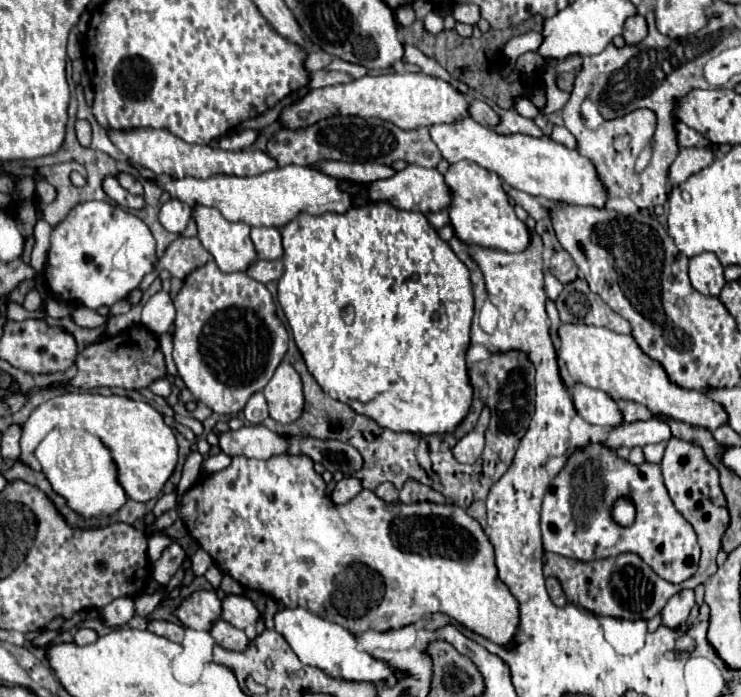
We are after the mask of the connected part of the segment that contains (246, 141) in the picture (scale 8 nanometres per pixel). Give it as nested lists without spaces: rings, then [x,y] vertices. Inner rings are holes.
[[[244,130],[238,134],[228,134],[220,138],[220,148],[222,150],[244,150],[252,146],[256,138],[258,138],[258,130]]]

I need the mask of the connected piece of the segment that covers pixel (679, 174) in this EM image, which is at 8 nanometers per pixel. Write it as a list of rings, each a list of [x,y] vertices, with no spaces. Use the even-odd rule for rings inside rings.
[[[708,146],[706,148],[682,148],[670,166],[672,186],[678,186],[694,172],[700,172],[702,168],[712,164],[712,160],[714,160],[714,150]]]

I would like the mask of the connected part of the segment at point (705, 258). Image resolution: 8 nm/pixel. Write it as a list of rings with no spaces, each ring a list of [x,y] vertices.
[[[704,252],[690,258],[690,282],[692,286],[706,296],[718,296],[724,288],[724,268],[716,254]]]

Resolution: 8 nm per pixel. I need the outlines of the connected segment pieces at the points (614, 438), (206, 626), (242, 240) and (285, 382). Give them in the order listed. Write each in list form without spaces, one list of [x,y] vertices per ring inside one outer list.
[[[646,420],[646,422],[634,422],[634,424],[620,424],[614,428],[604,442],[610,448],[620,448],[620,446],[646,446],[654,442],[668,442],[672,438],[670,426],[662,420]]]
[[[198,590],[174,610],[174,616],[192,630],[210,630],[212,622],[220,618],[220,600],[214,590]]]
[[[196,204],[192,208],[192,216],[198,226],[198,238],[202,246],[214,256],[216,264],[224,272],[244,272],[252,262],[256,262],[256,252],[250,240],[250,226],[244,222],[228,222],[220,210]]]
[[[286,360],[280,362],[272,380],[264,388],[264,396],[268,400],[270,416],[276,422],[288,424],[302,414],[304,408],[302,380],[290,362]]]

